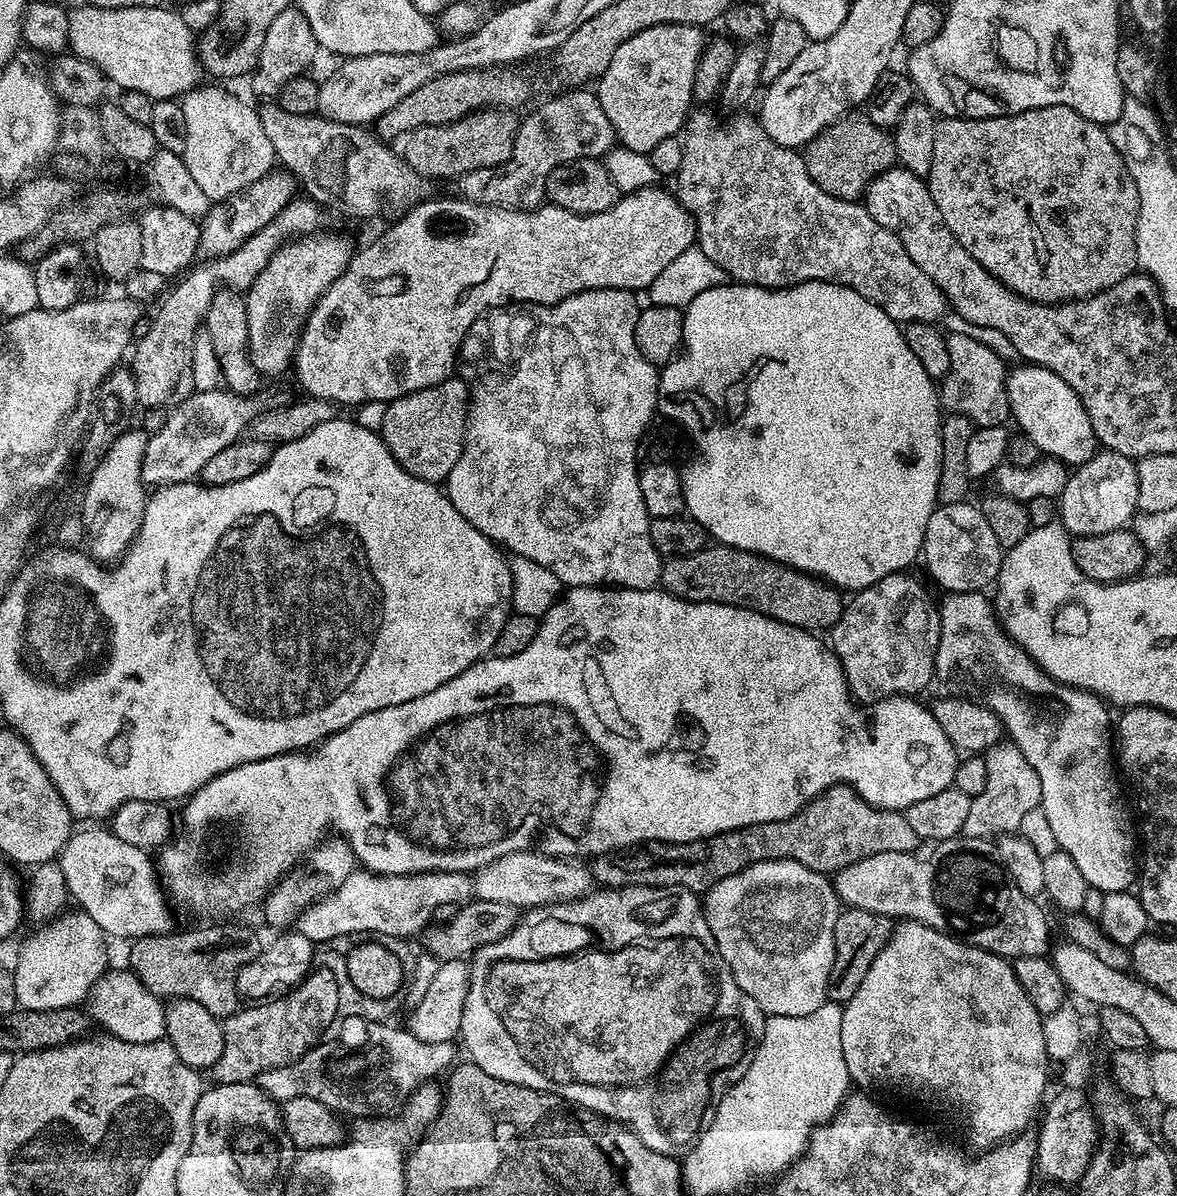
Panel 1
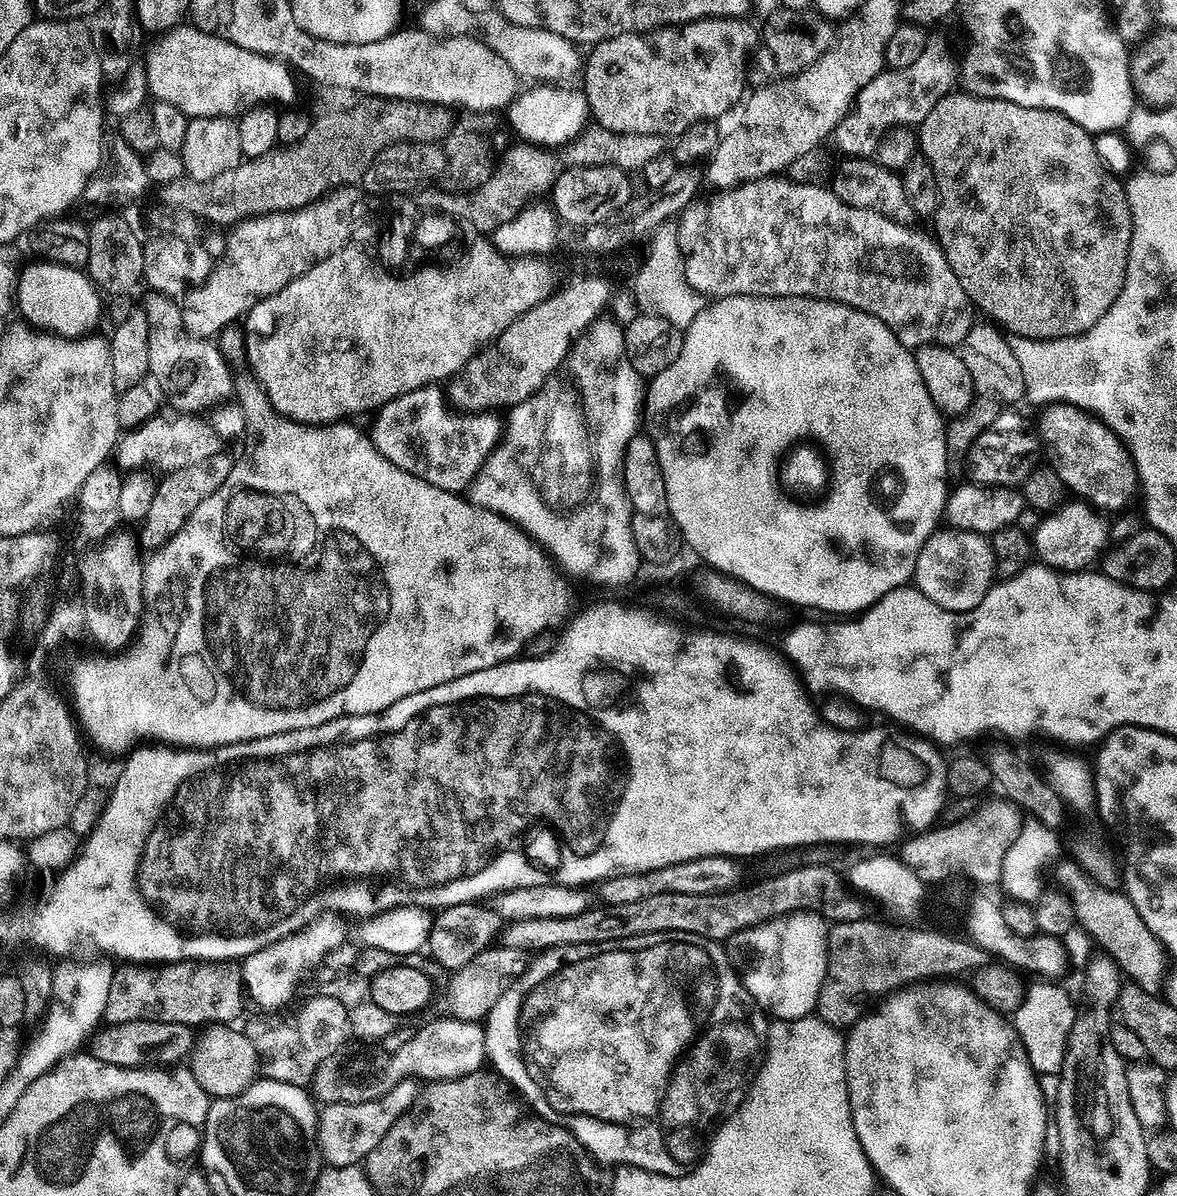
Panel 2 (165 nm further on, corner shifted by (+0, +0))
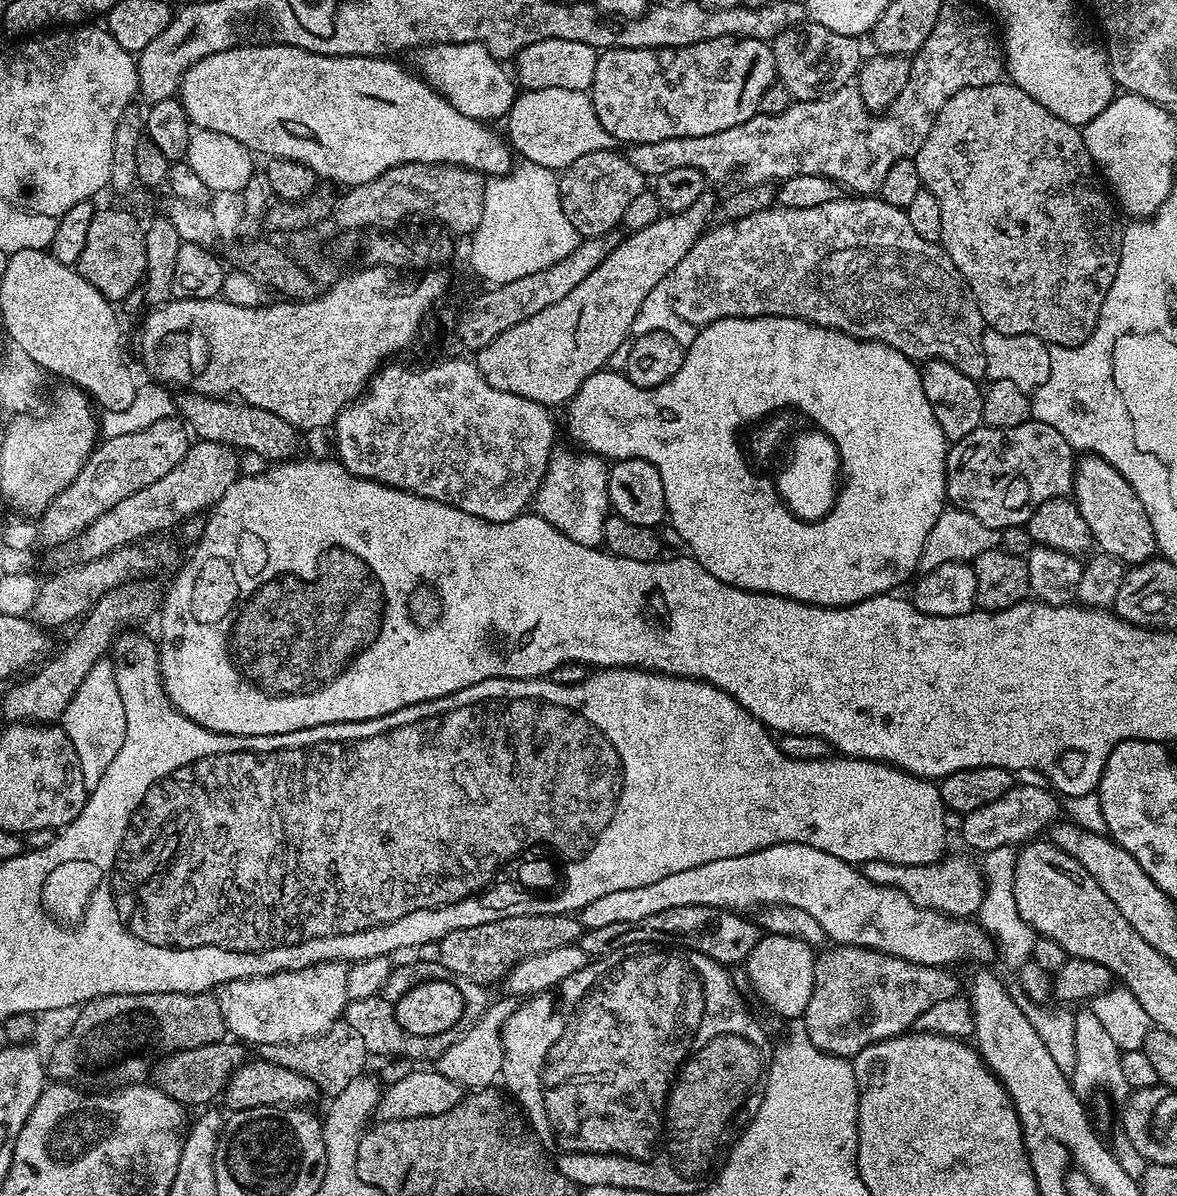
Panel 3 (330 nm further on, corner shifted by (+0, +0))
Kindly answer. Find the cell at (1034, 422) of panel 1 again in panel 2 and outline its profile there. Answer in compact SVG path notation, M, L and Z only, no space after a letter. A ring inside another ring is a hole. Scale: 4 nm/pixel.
M1050 404L1041 412L1044 413L1040 416L1040 424L1038 423L1038 435L1046 449L1047 463L1058 474L1058 478L1062 478L1065 489L1073 497L1087 501L1098 510L1106 508L1116 514L1126 509L1124 507L1127 506L1128 499L1138 492L1138 477L1136 463L1132 461L1124 443L1092 413L1085 412L1083 408L1075 408L1073 404Z

